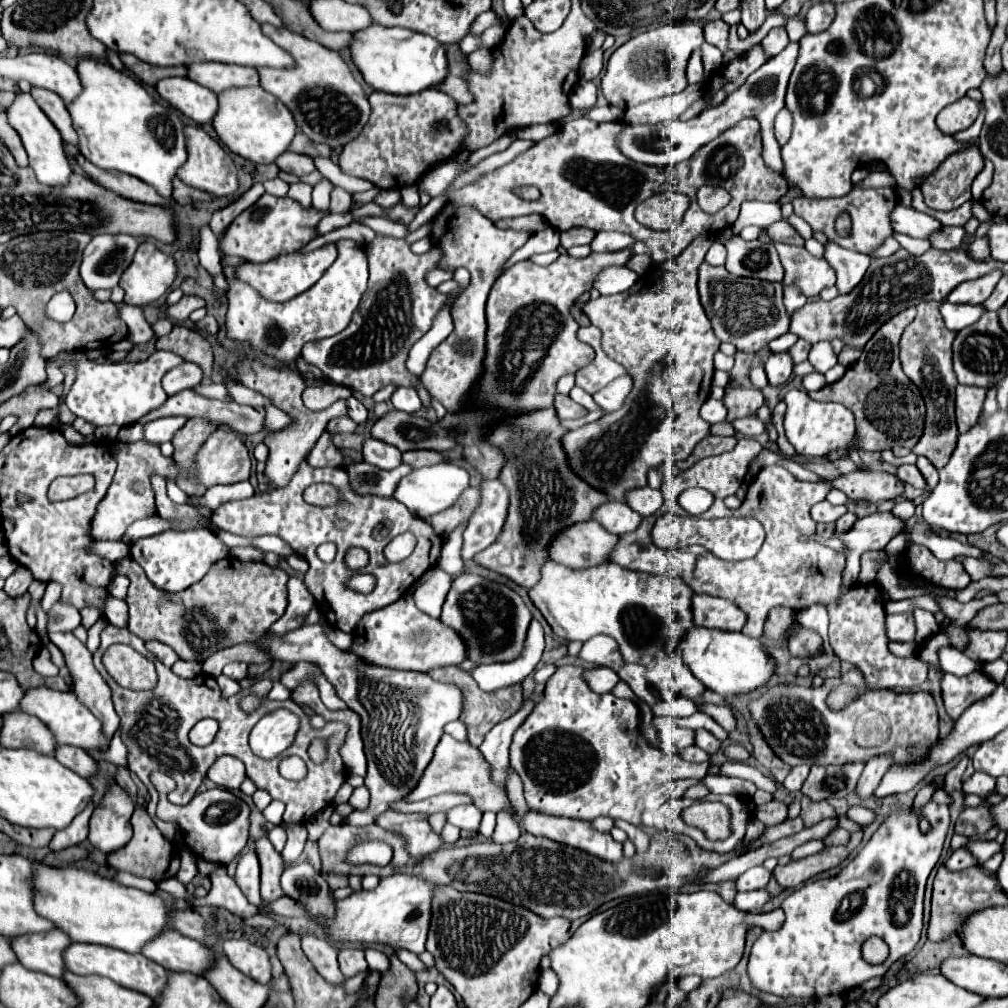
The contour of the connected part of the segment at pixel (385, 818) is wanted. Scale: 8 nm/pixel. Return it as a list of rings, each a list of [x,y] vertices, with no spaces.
[[[385,811],[375,819],[375,825],[401,835],[407,853],[415,859],[419,859],[421,855],[429,855],[443,845],[439,833],[431,831],[427,815],[403,815],[395,811]]]

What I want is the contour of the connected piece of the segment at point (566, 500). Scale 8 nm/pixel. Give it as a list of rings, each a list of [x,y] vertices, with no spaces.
[[[547,407],[529,415],[513,415],[509,423],[501,423],[501,427],[485,439],[485,443],[501,449],[505,455],[499,479],[509,491],[509,511],[497,543],[477,553],[473,561],[525,589],[531,589],[541,577],[539,567],[547,561],[545,551],[555,533],[573,523],[591,519],[591,513],[607,501],[605,493],[593,491],[589,483],[581,483],[581,479],[565,467],[565,455],[561,455],[561,443],[557,443],[557,439],[567,433],[569,429],[557,419],[555,407]]]

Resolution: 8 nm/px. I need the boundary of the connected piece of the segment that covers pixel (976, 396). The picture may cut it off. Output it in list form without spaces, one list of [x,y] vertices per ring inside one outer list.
[[[957,385],[955,387],[955,417],[959,433],[969,431],[981,415],[981,407],[985,401],[985,387],[973,387],[973,385]]]

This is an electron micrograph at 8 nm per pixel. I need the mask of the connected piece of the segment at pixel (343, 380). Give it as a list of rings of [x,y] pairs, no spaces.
[[[377,235],[377,239],[373,243],[369,243],[365,251],[369,257],[369,287],[359,303],[349,327],[333,337],[305,343],[301,355],[307,363],[319,367],[323,371],[323,375],[327,379],[331,379],[333,383],[351,387],[365,397],[371,397],[385,385],[393,383],[397,387],[415,387],[423,401],[423,407],[431,407],[431,397],[429,397],[427,389],[421,385],[419,377],[415,377],[407,371],[405,359],[409,355],[409,347],[413,347],[413,343],[417,343],[417,339],[421,339],[421,335],[425,335],[425,331],[429,331],[433,317],[437,315],[437,311],[441,309],[441,305],[445,303],[447,297],[443,293],[439,293],[437,289],[429,287],[427,281],[421,277],[421,255],[411,253],[405,239]]]

